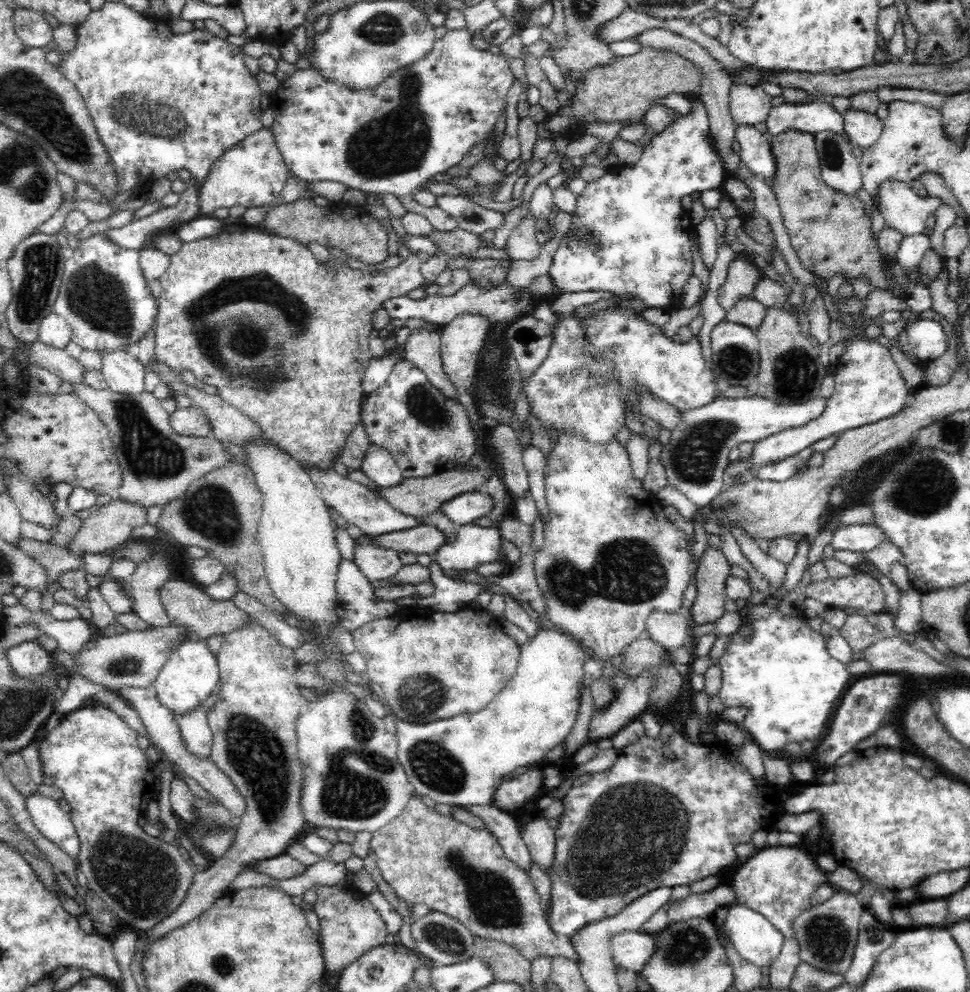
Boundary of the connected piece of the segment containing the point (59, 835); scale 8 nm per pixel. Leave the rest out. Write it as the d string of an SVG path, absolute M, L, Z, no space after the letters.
M36 792L25 800L25 806L36 829L76 860L80 842L71 815L60 809L59 802Z

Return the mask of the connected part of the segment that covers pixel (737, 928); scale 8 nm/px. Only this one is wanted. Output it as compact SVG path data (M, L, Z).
M732 904L728 906L720 915L715 916L714 924L719 934L730 940L736 952L756 966L769 966L769 964L779 955L784 942L784 937L780 931L776 931L774 925L767 918L755 910L747 908L742 904Z

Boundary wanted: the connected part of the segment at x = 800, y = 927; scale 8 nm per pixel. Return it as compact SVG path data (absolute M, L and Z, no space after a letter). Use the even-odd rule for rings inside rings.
M836 890L832 898L824 904L814 905L808 912L801 913L792 920L795 939L799 943L801 960L815 969L833 974L844 974L851 964L858 940L858 924L865 911L854 893Z

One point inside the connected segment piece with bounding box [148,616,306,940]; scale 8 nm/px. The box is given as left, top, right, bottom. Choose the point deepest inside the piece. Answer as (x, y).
(254, 738)

